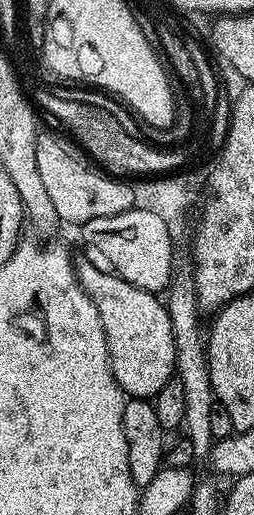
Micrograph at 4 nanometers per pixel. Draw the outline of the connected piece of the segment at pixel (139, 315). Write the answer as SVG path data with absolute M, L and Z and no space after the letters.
M78 259L75 267L77 280L91 302L95 302L99 322L103 322L115 382L119 382L126 397L134 400L149 400L157 396L159 390L174 379L177 366L169 309L154 293L139 290L139 286L131 286L131 282L123 282L123 278L99 270L87 259Z

